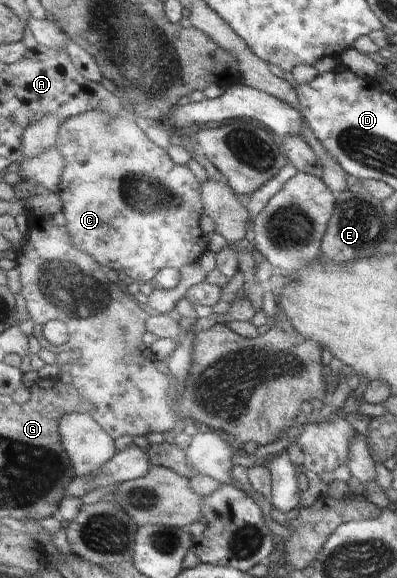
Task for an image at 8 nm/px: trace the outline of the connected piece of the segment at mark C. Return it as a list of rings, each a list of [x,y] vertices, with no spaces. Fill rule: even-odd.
[[[90,110],[74,117],[66,118],[60,125],[58,131],[58,138],[54,142],[56,150],[64,156],[65,159],[65,174],[63,175],[63,182],[60,185],[59,194],[62,197],[62,210],[64,210],[66,217],[65,228],[68,228],[72,235],[72,244],[78,250],[84,250],[86,254],[92,255],[97,259],[98,263],[102,264],[103,269],[117,270],[117,272],[125,272],[131,282],[137,281],[141,283],[150,283],[160,270],[164,267],[174,267],[176,269],[182,266],[190,266],[192,262],[197,262],[204,252],[208,250],[208,238],[206,233],[202,232],[200,227],[200,220],[203,216],[203,202],[201,201],[201,185],[192,173],[192,170],[187,166],[178,166],[174,164],[165,148],[157,146],[140,126],[135,122],[135,116],[129,114],[121,114],[112,118],[106,112],[98,110]]]

